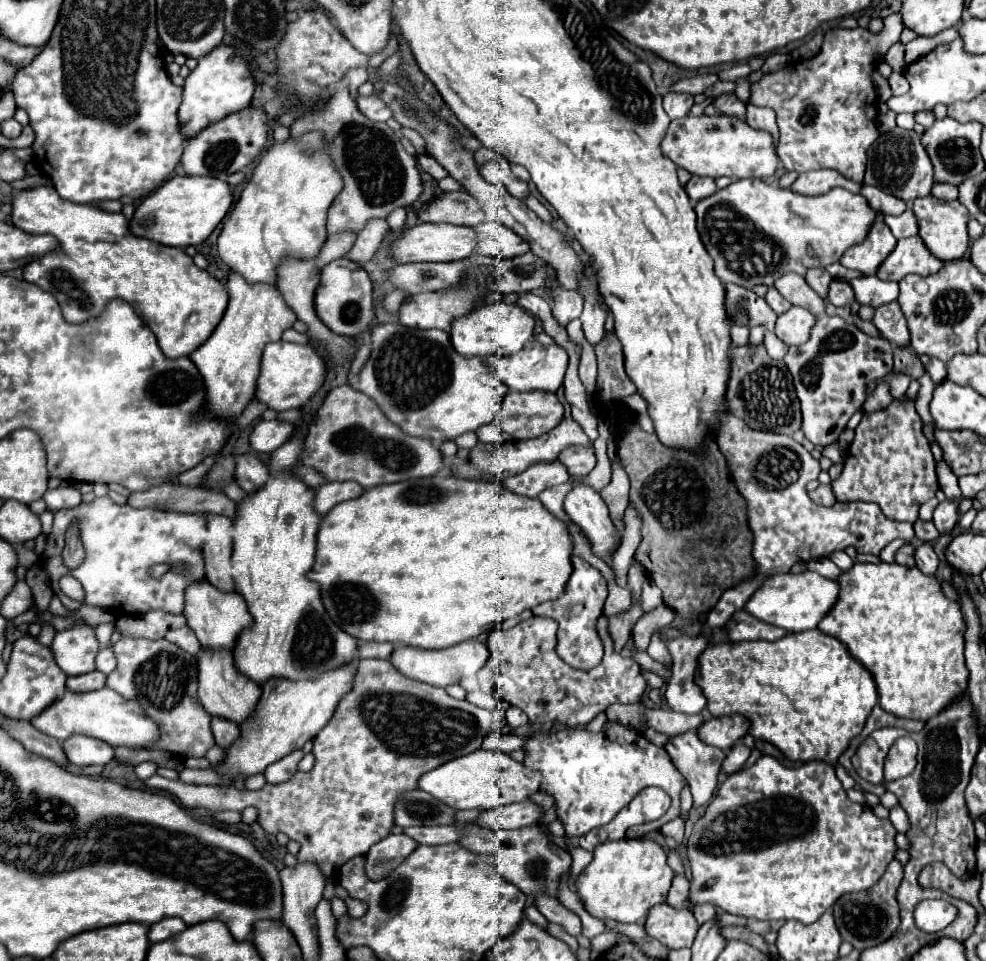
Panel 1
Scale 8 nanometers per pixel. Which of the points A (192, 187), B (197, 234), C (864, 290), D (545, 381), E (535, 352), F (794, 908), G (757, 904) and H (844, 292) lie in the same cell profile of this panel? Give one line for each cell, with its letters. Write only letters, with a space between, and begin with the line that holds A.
A B
C
D E
F G
H

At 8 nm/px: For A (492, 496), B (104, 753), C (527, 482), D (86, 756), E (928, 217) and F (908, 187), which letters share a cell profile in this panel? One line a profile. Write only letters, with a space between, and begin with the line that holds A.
A
B D
C
E
F

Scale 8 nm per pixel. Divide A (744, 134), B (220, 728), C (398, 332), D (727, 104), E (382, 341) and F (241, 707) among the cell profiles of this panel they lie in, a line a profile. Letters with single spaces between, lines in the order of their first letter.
A
B
C E
D
F

